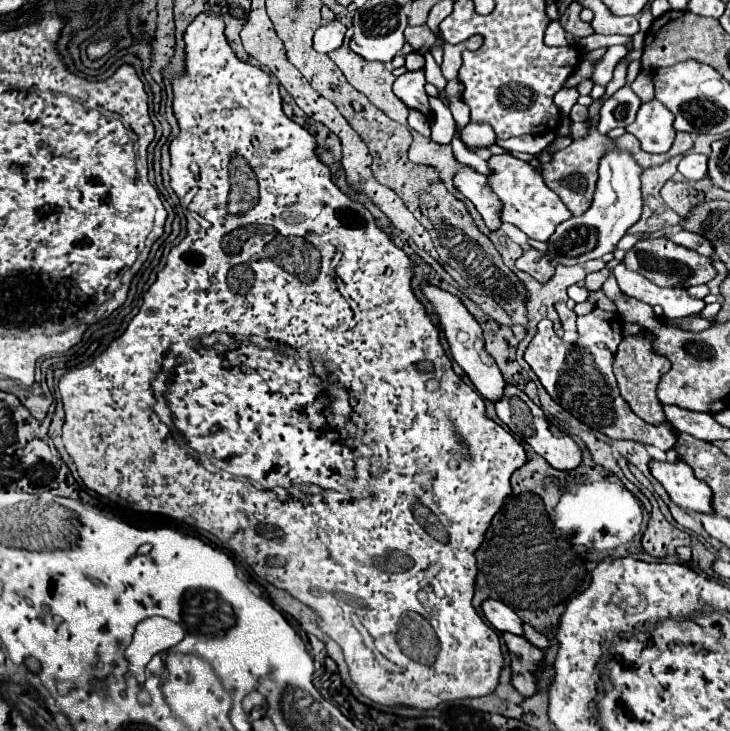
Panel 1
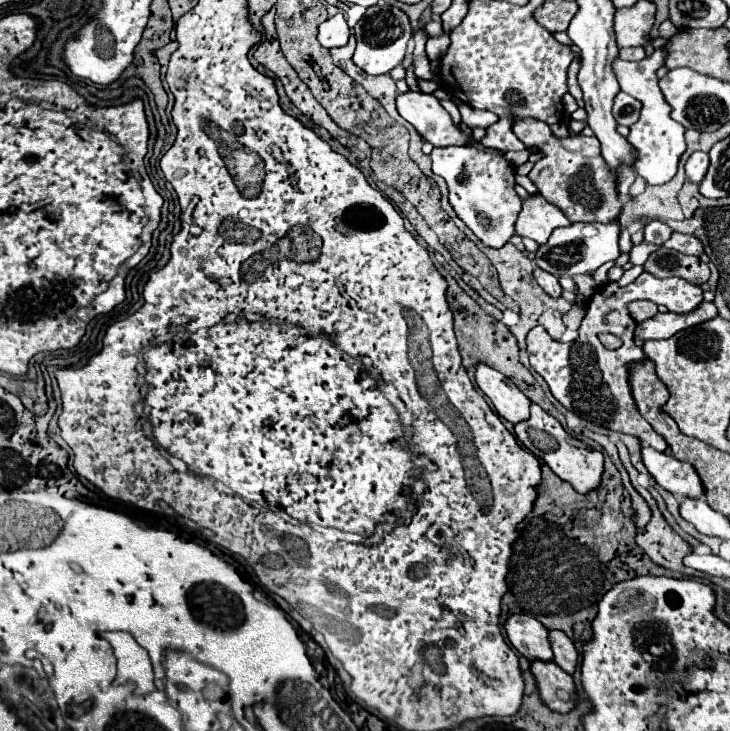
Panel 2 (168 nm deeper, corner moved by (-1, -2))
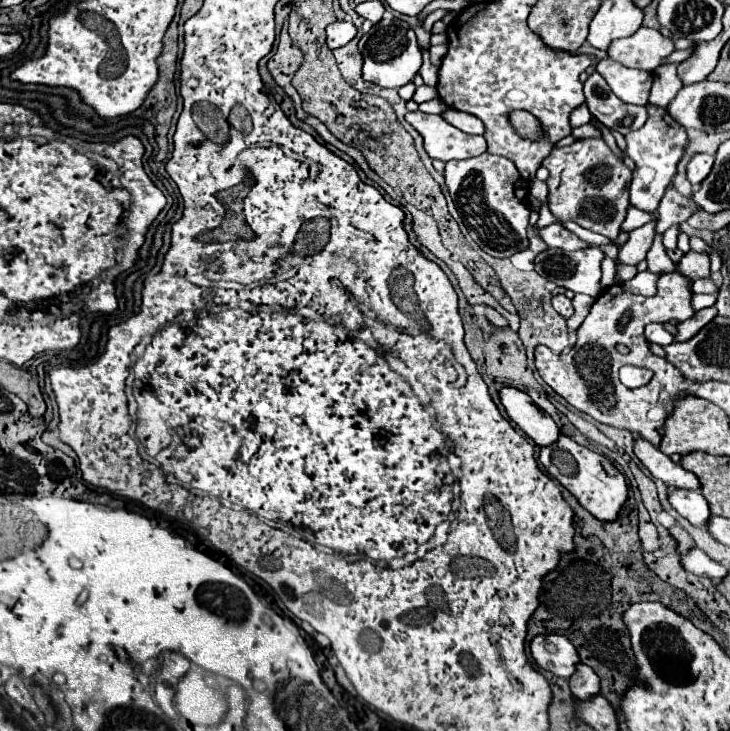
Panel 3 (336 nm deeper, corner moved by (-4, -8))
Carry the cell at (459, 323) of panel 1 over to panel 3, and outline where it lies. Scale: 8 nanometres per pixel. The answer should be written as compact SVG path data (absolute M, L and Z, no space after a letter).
M512 387L500 389L500 403L504 405L510 421L536 445L550 445L558 439L558 425L554 427L552 417L536 407L524 391Z

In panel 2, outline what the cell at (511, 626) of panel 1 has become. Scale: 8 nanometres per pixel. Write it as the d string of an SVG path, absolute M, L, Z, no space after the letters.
M509 615L505 631L511 645L529 661L553 661L549 629L531 615Z

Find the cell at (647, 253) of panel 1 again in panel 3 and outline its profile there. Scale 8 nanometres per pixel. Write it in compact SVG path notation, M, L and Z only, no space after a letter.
M688 251L688 253L676 263L676 271L680 271L680 273L682 273L684 277L688 277L690 281L710 277L710 259L708 259L708 255L704 255L704 253Z

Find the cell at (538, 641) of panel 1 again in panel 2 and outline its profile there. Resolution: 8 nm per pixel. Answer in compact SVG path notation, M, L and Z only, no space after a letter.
M551 631L551 647L553 647L553 653L555 653L555 663L569 675L575 673L577 669L577 663L579 663L579 653L573 645L573 641L561 633L561 631Z

